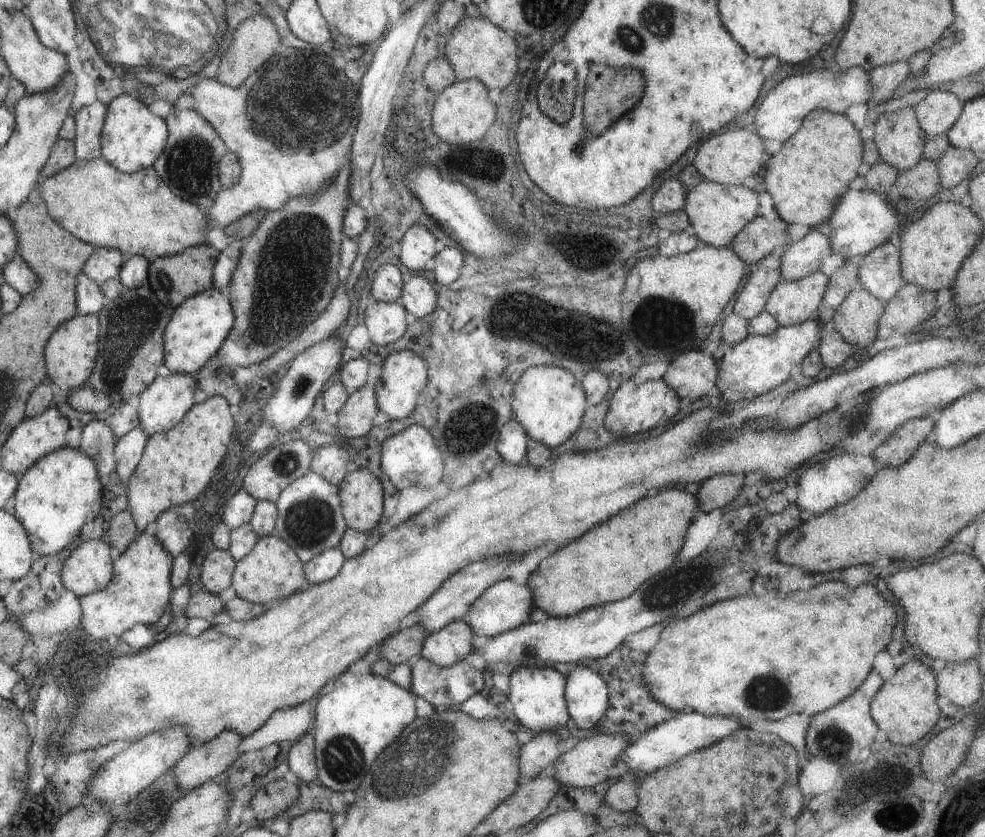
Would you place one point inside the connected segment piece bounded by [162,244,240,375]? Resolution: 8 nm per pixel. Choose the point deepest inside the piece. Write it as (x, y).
(196, 328)

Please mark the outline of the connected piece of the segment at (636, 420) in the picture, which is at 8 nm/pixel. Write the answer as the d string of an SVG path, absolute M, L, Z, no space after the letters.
M633 378L624 380L609 398L603 426L613 434L627 434L631 438L631 434L654 428L659 420L673 420L675 412L679 410L678 400L678 396L663 382L663 379L648 380L641 384L634 384Z

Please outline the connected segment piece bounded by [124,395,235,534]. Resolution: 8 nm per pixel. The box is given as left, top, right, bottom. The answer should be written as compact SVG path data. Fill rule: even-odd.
M222 396L207 397L203 402L193 404L175 426L148 437L139 462L129 476L124 489L127 500L126 510L132 516L139 534L144 533L146 527L152 524L167 508L192 502L203 492L203 488L211 482L215 468L219 466L221 458L226 453L234 429L235 421L233 415L229 412L228 405L228 402Z

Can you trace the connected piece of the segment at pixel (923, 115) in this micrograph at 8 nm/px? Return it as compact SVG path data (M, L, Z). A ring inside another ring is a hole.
M933 88L927 96L916 102L911 110L919 128L926 137L932 137L945 134L953 126L961 114L962 106L963 103L955 94Z

